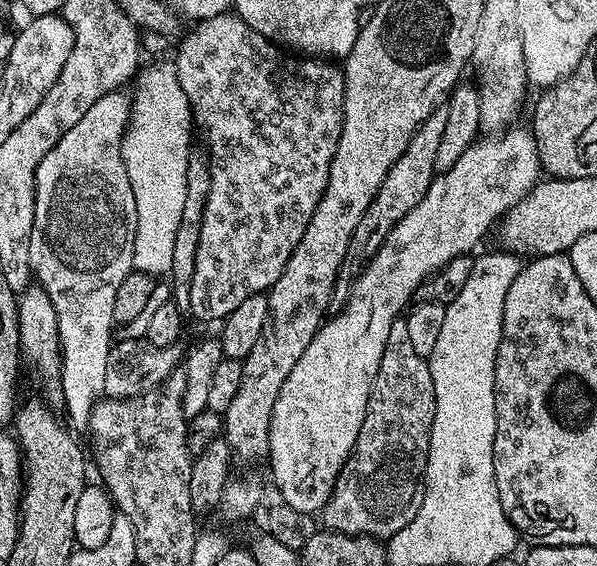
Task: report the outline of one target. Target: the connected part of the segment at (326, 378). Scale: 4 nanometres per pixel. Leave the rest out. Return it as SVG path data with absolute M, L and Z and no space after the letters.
M513 125L500 133L489 133L478 138L465 150L463 157L451 165L451 169L440 172L434 178L431 189L427 189L427 197L423 197L423 201L419 201L419 205L415 205L415 209L411 209L411 213L407 213L407 217L403 217L403 221L391 229L375 257L365 264L364 271L349 290L348 301L340 304L338 311L341 312L334 319L333 316L326 318L315 333L311 345L307 345L303 357L295 361L295 369L291 369L287 381L283 381L283 389L279 389L269 430L267 464L273 470L273 483L281 494L280 502L292 509L310 513L320 512L325 506L359 437L359 429L367 413L369 394L379 373L379 361L383 361L383 349L387 349L391 325L395 325L395 321L402 318L403 312L413 303L415 289L419 289L423 281L443 269L447 261L455 261L455 257L476 252L477 242L492 227L494 230L501 216L520 199L527 197L532 187L537 186L543 175L537 142L532 130L528 126L521 126Z

